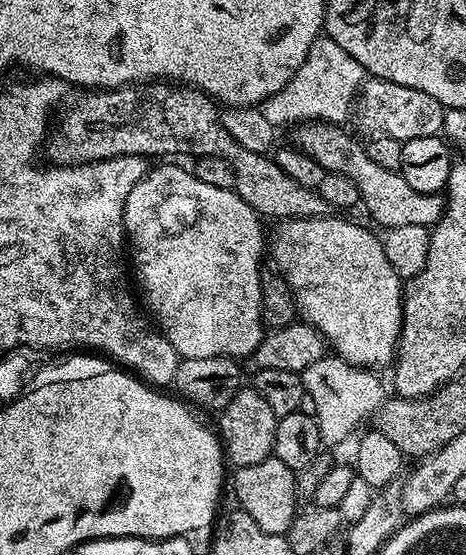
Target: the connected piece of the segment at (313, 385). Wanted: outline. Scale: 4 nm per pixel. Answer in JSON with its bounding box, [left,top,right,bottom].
[301,353,385,449]

